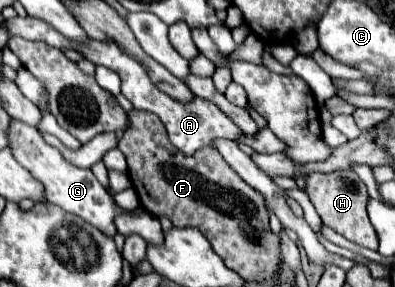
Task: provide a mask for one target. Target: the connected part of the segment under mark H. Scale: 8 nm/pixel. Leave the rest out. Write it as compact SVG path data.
M341 169L331 173L311 173L311 177L307 177L307 195L315 205L323 225L331 227L333 231L341 233L343 237L347 237L357 245L363 245L373 251L377 249L377 235L375 235L375 229L371 229L371 223L367 217L367 201L369 201L367 187L357 177L355 171Z

